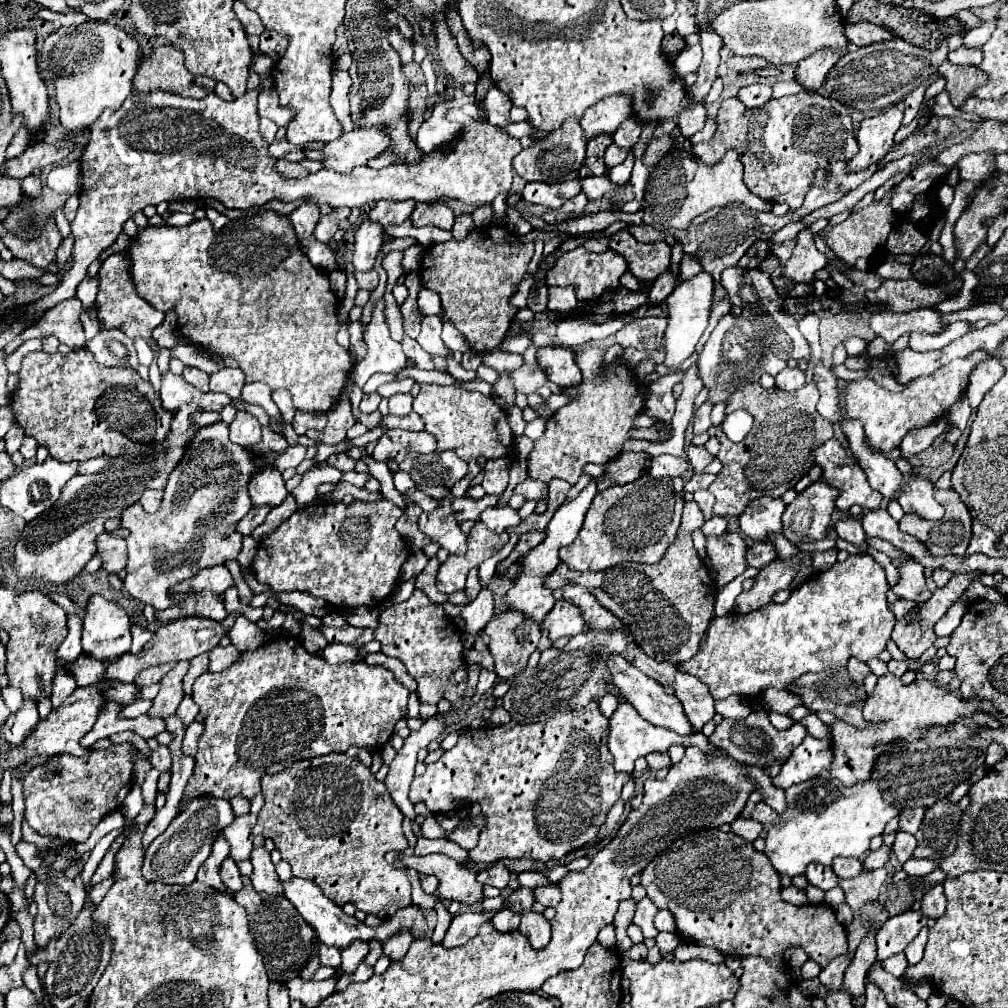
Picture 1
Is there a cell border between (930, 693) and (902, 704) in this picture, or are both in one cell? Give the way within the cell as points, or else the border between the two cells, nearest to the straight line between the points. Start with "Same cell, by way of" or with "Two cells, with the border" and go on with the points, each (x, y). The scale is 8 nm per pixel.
Same cell, by way of (920, 708)

